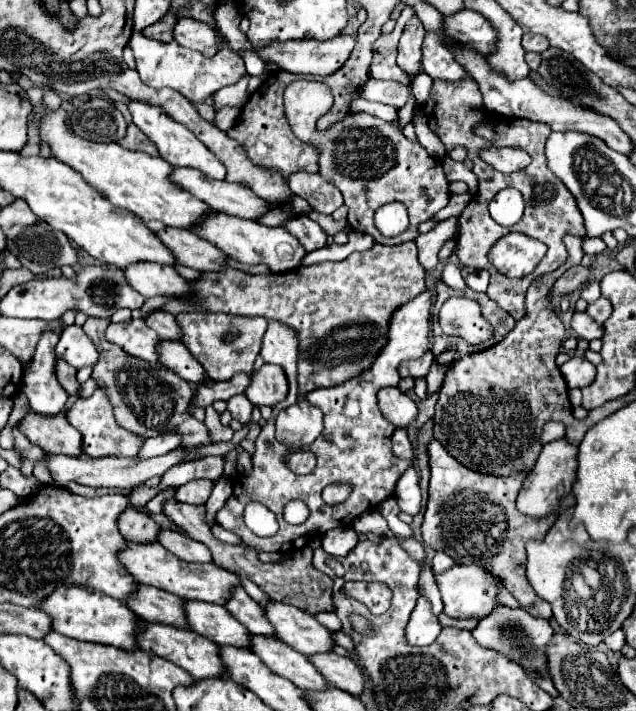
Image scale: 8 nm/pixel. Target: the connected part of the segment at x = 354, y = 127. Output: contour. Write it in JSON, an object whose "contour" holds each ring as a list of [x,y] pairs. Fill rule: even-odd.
{"contour":[[[285,100],[285,112],[291,130],[299,136],[299,140],[319,150],[319,174],[341,190],[345,206],[349,208],[347,222],[351,230],[371,234],[379,244],[401,244],[415,240],[419,236],[417,226],[447,206],[451,194],[441,160],[437,162],[437,158],[431,158],[417,140],[411,142],[405,138],[403,128],[399,128],[399,120],[385,122],[367,112],[355,112],[335,122],[327,130],[317,130],[307,126],[307,112],[303,110],[307,110],[307,104],[303,106],[299,100]],[[393,200],[399,200],[407,206],[411,224],[403,234],[395,238],[383,238],[373,224],[373,212],[381,204]]]}

